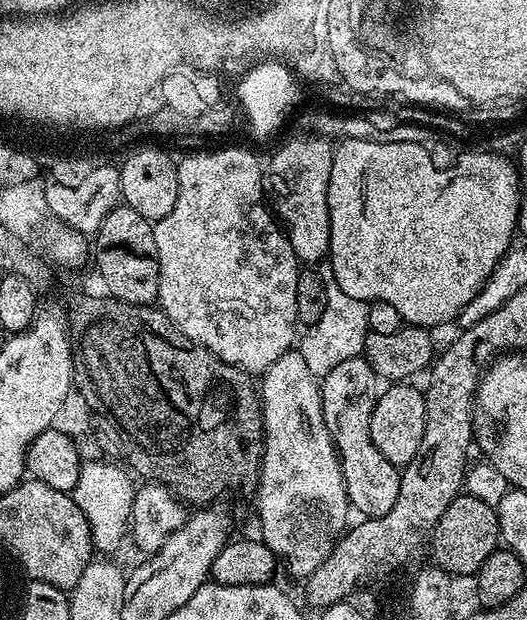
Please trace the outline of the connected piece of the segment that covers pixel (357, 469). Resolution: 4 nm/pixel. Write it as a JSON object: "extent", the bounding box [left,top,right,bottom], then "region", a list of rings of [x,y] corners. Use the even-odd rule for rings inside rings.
{"extent":[320,356,401,519],"region":[[[362,356],[344,360],[320,382],[323,420],[340,458],[349,505],[355,511],[357,509],[359,515],[369,519],[384,517],[389,513],[394,508],[394,503],[398,500],[398,490],[401,489],[401,469],[379,453],[369,434],[370,418],[373,416],[379,393],[379,377],[368,360]]]}

